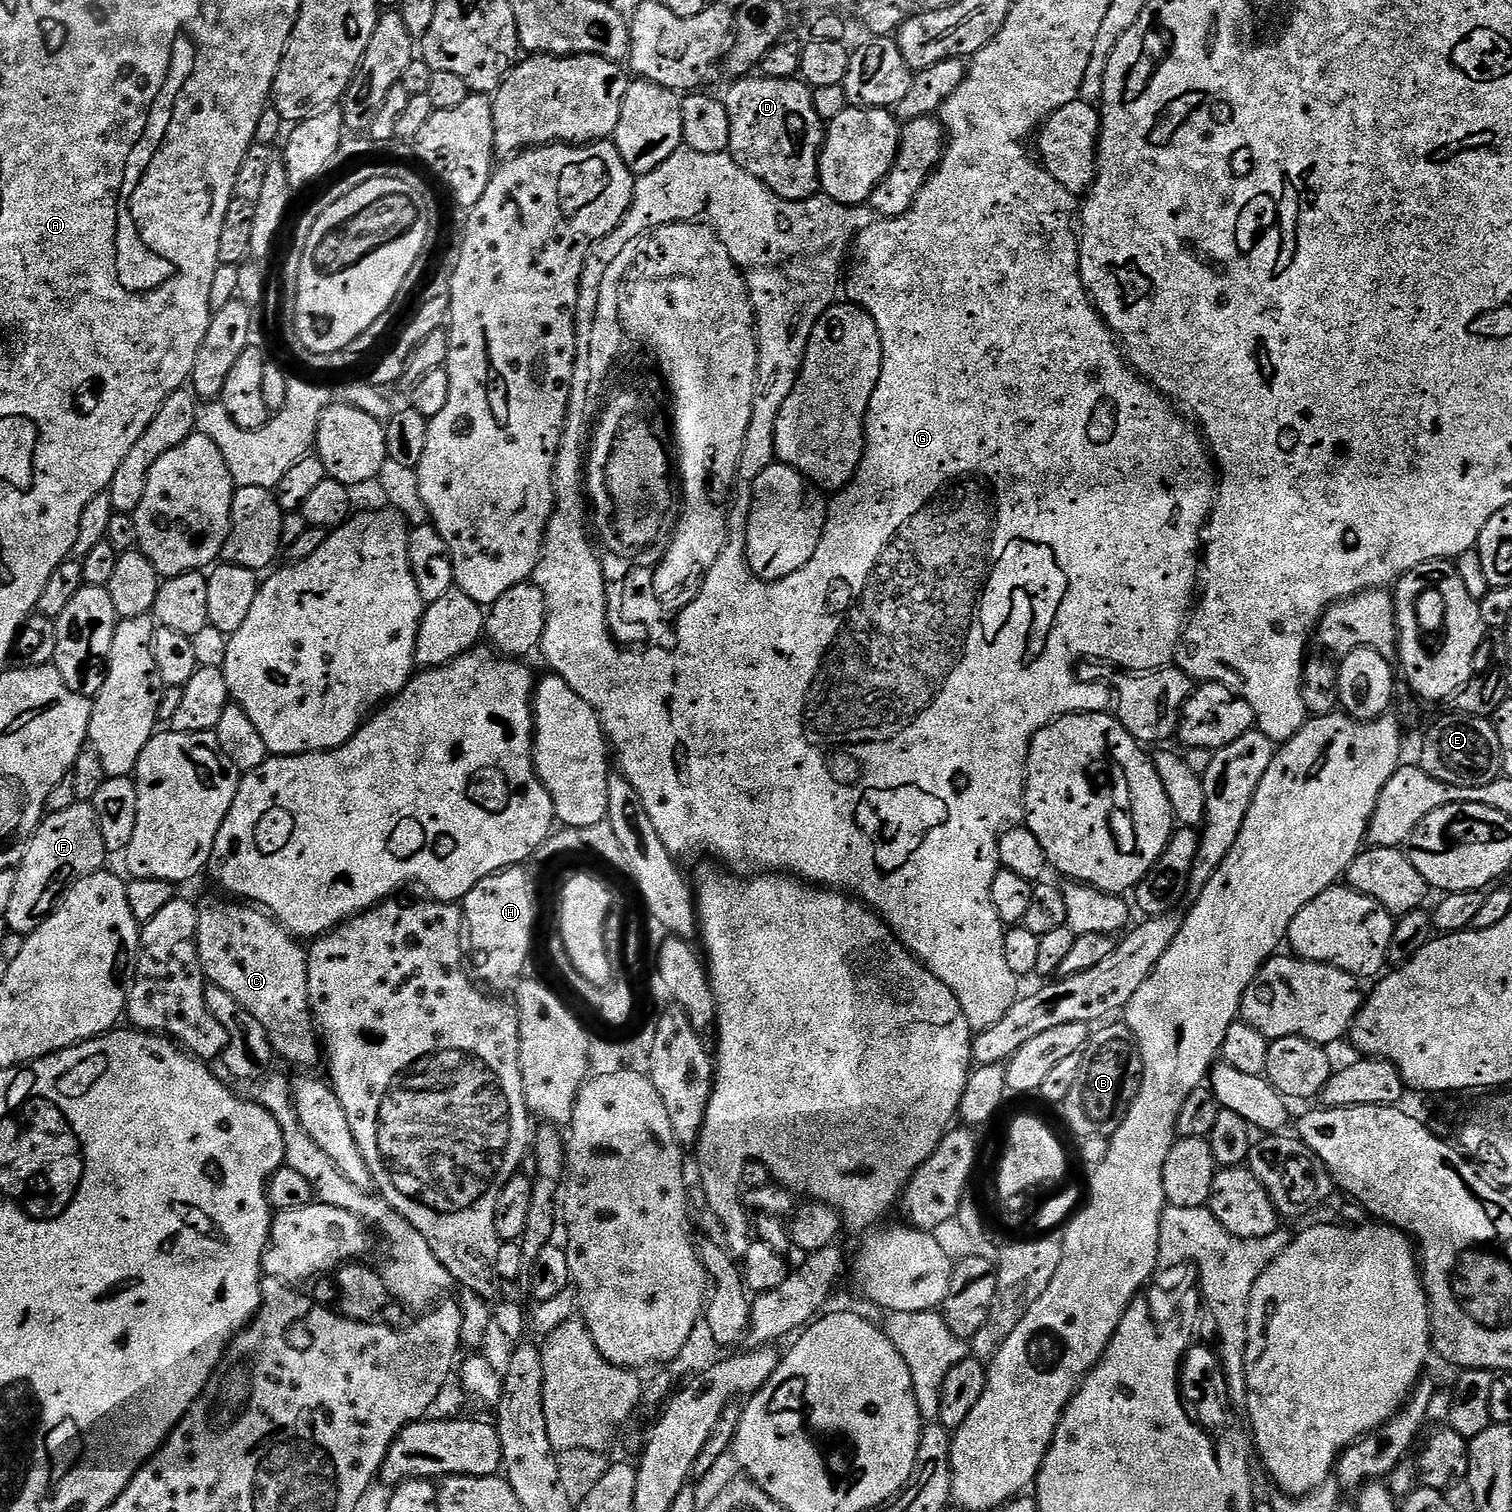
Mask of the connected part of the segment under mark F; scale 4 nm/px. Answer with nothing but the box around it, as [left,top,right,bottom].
[3,802,110,937]

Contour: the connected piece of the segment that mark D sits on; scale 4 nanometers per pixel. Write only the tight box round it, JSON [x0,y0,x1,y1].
[722,74,826,200]

